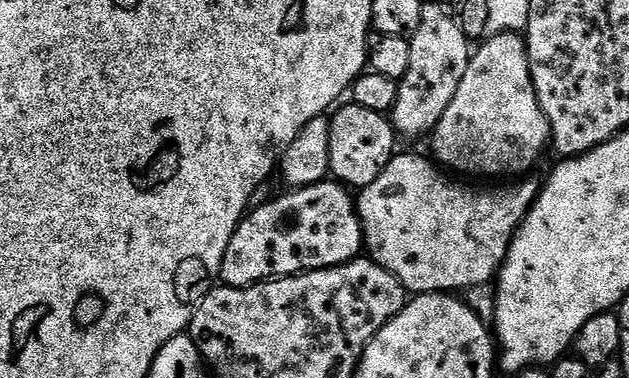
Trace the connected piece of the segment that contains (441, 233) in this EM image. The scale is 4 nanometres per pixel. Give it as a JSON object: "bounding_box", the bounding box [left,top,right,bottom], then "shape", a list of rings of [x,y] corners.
{"bounding_box":[360,155,539,294],"shape":[[[395,155],[390,161],[390,165],[382,171],[380,178],[376,178],[376,182],[372,182],[361,193],[360,196],[360,215],[362,217],[362,238],[364,241],[365,251],[368,253],[369,259],[375,260],[380,266],[384,266],[384,270],[388,270],[403,286],[407,293],[421,294],[423,292],[445,292],[447,294],[458,294],[463,290],[476,286],[477,284],[489,284],[498,275],[499,269],[502,268],[503,262],[510,249],[512,238],[516,234],[516,230],[522,224],[522,219],[528,214],[528,210],[534,204],[534,199],[538,197],[539,181],[522,178],[511,188],[469,188],[466,184],[457,184],[433,159],[425,160],[422,156],[402,156]]]}

